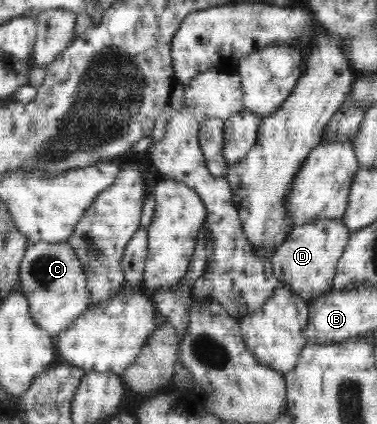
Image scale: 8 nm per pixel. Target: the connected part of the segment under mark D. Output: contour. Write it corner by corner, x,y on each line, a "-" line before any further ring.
316,219
294,227
270,258
276,279
282,287
288,287
299,294
305,304
314,303
326,292
333,290
337,262
348,244
351,233
341,219

